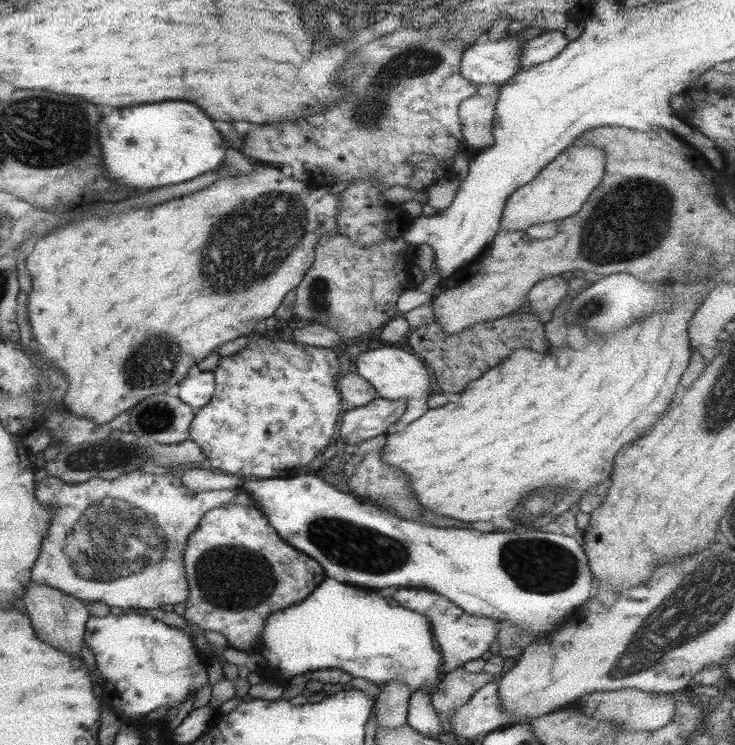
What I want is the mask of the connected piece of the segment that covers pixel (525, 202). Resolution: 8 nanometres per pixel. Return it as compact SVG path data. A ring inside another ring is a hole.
M569 145L562 150L549 164L546 164L539 174L531 179L531 182L519 186L515 192L511 192L505 202L500 228L510 231L525 231L528 226L552 220L567 219L583 207L591 190L599 184L603 176L605 156L599 148L591 148L589 145Z

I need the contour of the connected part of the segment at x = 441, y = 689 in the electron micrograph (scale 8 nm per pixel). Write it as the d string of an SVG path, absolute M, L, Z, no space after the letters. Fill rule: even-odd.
M461 667L445 673L442 678L442 684L438 687L438 692L430 696L431 704L437 712L440 720L447 719L459 706L471 699L475 692L479 691L485 684L491 681L497 681L498 677L493 674L479 672L471 674Z

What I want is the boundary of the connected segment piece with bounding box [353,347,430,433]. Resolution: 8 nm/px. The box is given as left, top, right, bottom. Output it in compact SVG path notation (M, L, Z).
M383 347L369 351L354 351L357 374L365 379L381 398L385 400L405 399L403 414L397 418L398 422L389 425L389 433L407 426L429 409L426 403L430 396L428 371L425 364L417 356L394 347Z

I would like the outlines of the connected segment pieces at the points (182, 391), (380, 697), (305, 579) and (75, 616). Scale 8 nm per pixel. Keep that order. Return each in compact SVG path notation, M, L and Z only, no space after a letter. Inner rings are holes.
M212 371L198 372L197 375L186 376L176 387L175 396L196 410L209 402L214 390Z
M387 680L374 697L375 726L399 728L406 725L410 694L399 680Z
M234 503L211 508L201 516L197 528L185 540L182 566L189 588L189 596L183 602L185 614L182 618L201 631L219 632L226 638L228 647L249 653L255 653L255 650L261 648L259 634L263 631L265 616L301 602L301 598L307 598L326 578L315 560L298 552L277 536L259 510Z
M30 582L23 591L23 604L27 610L33 632L39 636L39 640L61 653L79 657L79 651L83 645L85 624L89 617L86 603L53 587Z

